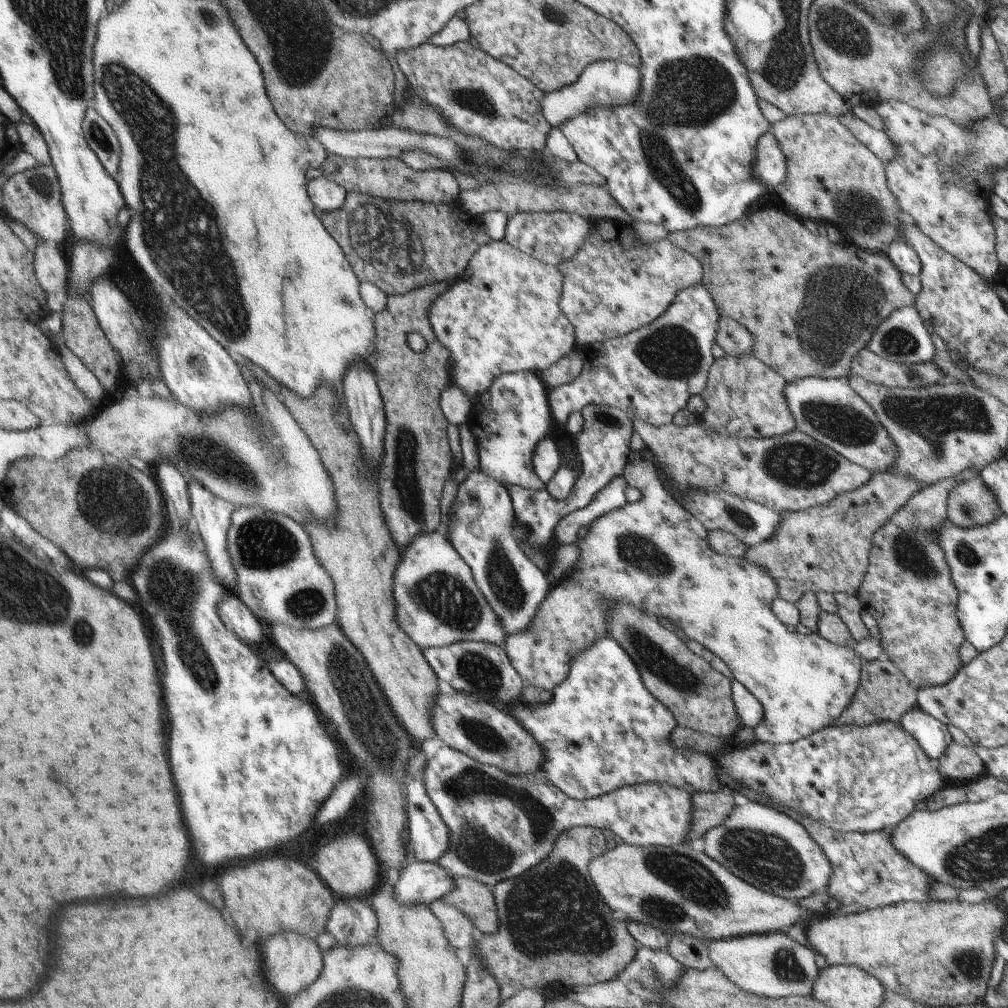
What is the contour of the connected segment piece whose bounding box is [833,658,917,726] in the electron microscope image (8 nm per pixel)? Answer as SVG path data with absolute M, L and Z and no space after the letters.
M887 659L866 661L862 665L862 688L856 690L850 706L833 725L864 726L876 721L899 721L902 715L917 706L917 694L904 673Z

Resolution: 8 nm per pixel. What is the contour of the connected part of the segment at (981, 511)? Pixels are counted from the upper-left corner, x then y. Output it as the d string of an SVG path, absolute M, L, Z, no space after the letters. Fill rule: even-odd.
M980 476L960 481L949 494L948 518L955 525L982 526L1004 513Z

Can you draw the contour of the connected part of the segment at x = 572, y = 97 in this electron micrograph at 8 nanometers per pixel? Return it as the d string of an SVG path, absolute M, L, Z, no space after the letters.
M597 61L585 68L576 83L544 93L542 115L552 126L560 128L561 124L591 109L611 109L632 104L641 93L641 82L641 70L638 67L622 61Z

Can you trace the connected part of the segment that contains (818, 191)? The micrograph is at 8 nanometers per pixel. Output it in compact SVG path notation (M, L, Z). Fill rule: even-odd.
M816 113L811 115L789 116L781 121L775 122L769 128L769 131L777 138L784 150L784 154L788 156L790 164L788 166L788 180L784 182L784 188L778 193L788 210L792 210L794 214L801 216L803 219L810 219L816 223L832 225L840 230L843 240L854 243L856 249L864 249L869 253L882 253L887 256L887 250L893 241L896 241L902 234L901 216L905 214L898 204L897 197L893 195L893 191L889 188L888 176L885 172L885 162L883 162L871 149L866 148L845 126L840 118L832 116L828 113Z

